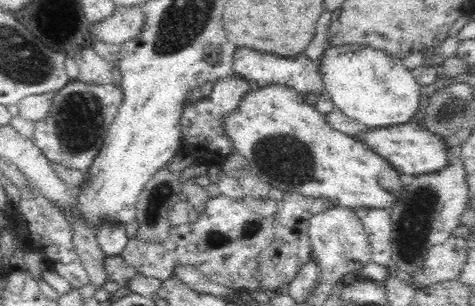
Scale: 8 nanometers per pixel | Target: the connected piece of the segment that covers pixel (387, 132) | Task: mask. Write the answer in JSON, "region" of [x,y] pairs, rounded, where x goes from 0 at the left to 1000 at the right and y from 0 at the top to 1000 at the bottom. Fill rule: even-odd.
{"region":[[[867,395],[827,415],[783,418],[747,454],[813,520],[842,569],[895,572],[903,562],[933,559],[945,539],[945,487],[935,454]]]}

